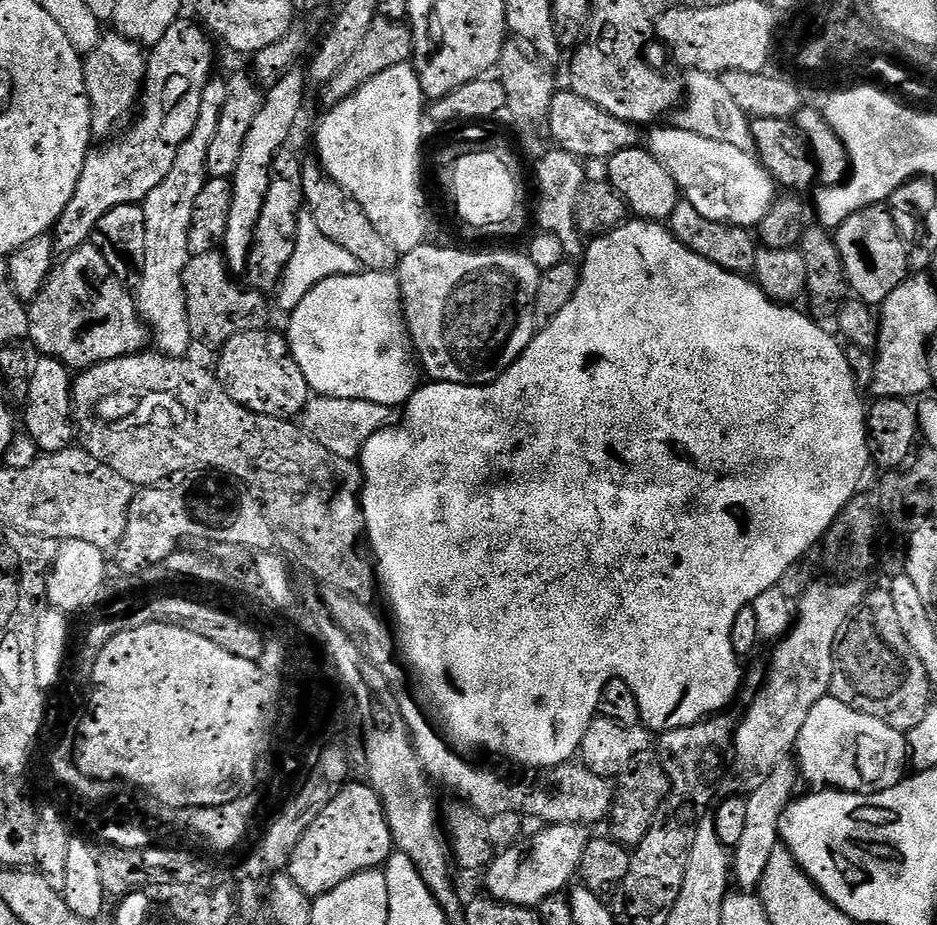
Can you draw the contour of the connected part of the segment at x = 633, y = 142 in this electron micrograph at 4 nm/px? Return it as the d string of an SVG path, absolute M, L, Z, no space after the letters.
M571 90L557 91L548 111L547 128L553 142L556 143L553 145L559 151L574 154L584 162L589 162L588 160L604 162L615 152L637 147L638 144L637 125L627 124L624 120L615 120L610 114L594 106L594 102L586 102L586 98Z

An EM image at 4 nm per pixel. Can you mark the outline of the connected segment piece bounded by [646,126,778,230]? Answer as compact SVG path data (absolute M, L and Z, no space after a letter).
M675 126L660 127L653 127L649 131L653 132L648 136L646 147L671 170L677 184L680 185L683 199L691 203L698 213L714 222L733 224L749 230L755 229L763 222L773 204L777 203L778 184L751 151L743 152L739 143L730 140L714 142L714 138L702 138L702 134L694 134L690 130L682 130Z

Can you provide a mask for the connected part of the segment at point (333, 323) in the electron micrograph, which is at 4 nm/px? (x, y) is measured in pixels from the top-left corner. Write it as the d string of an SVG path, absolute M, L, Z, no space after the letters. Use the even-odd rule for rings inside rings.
M364 270L358 275L328 278L306 294L288 320L288 344L315 395L378 402L378 406L396 410L407 405L421 387L422 369L404 321L404 299L400 297L400 280L395 273Z

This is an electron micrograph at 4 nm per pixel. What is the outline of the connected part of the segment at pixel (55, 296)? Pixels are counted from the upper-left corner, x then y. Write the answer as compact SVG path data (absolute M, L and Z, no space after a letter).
M83 244L75 251L67 253L63 257L65 260L61 259L53 267L46 286L42 286L42 290L27 305L30 318L28 340L36 343L35 351L40 351L41 357L62 362L69 370L83 370L101 364L104 360L135 356L149 347L150 328L140 315L137 297L128 293L129 285L114 271L113 261L105 253L104 257L94 244Z

